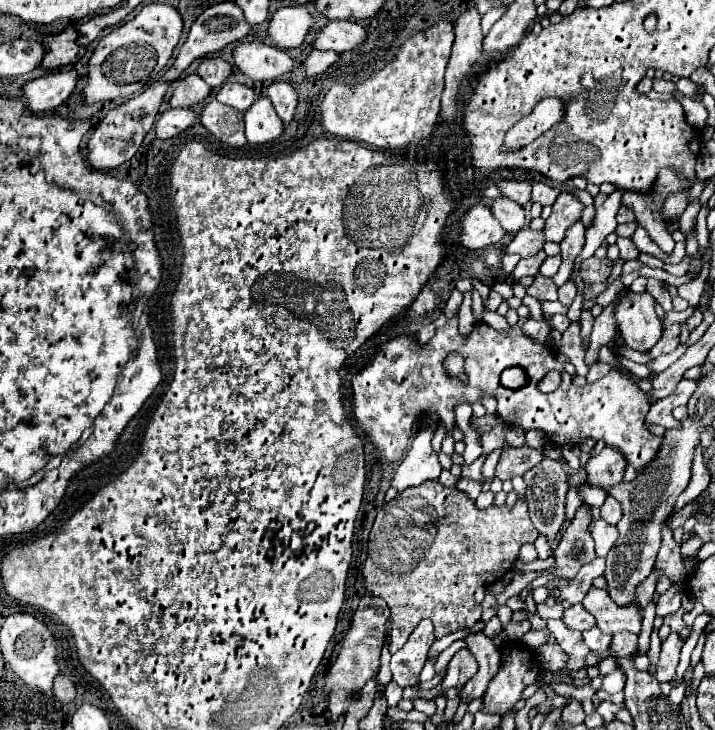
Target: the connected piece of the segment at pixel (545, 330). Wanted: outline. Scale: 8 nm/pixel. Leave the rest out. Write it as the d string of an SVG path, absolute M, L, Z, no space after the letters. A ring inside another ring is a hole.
M528 319L528 321L522 325L522 331L524 331L526 337L530 337L532 341L546 343L548 333L550 333L550 325L548 325L546 321L534 321L534 319Z

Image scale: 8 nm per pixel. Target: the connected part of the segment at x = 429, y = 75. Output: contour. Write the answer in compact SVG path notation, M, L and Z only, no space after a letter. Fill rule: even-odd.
M438 21L426 31L416 33L398 51L398 57L386 63L380 71L370 73L362 83L340 83L334 81L332 89L326 93L322 103L322 123L324 129L334 137L366 143L374 149L396 149L406 145L426 145L432 139L436 117L440 111L440 95L444 89L444 71L450 59L450 49L454 41L454 31L448 21Z

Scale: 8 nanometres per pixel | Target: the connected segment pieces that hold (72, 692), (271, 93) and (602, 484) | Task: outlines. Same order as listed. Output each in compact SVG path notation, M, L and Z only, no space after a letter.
M58 675L54 681L54 695L62 703L70 703L76 697L76 687L66 675Z
M284 81L272 83L268 87L268 97L270 97L270 101L272 101L278 117L284 123L290 123L294 119L296 105L298 105L298 95L296 95L294 87L290 83L284 83Z
M604 447L598 455L590 457L590 461L586 465L588 483L592 483L592 487L610 489L610 487L614 487L622 481L626 465L628 463L626 463L624 455L618 449Z

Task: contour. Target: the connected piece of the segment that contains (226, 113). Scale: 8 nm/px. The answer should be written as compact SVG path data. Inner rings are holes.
M212 99L202 115L200 123L222 143L228 143L232 147L242 147L246 145L246 135L244 135L244 115L236 109L230 109L216 99Z

